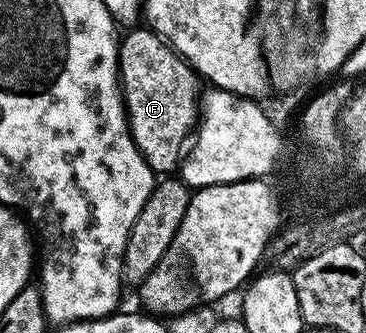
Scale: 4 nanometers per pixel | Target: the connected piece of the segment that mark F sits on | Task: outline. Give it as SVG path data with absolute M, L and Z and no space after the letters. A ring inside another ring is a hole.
M134 28L123 33L118 43L118 77L136 148L155 175L166 176L177 171L184 147L200 117L198 71L159 34L149 28Z

